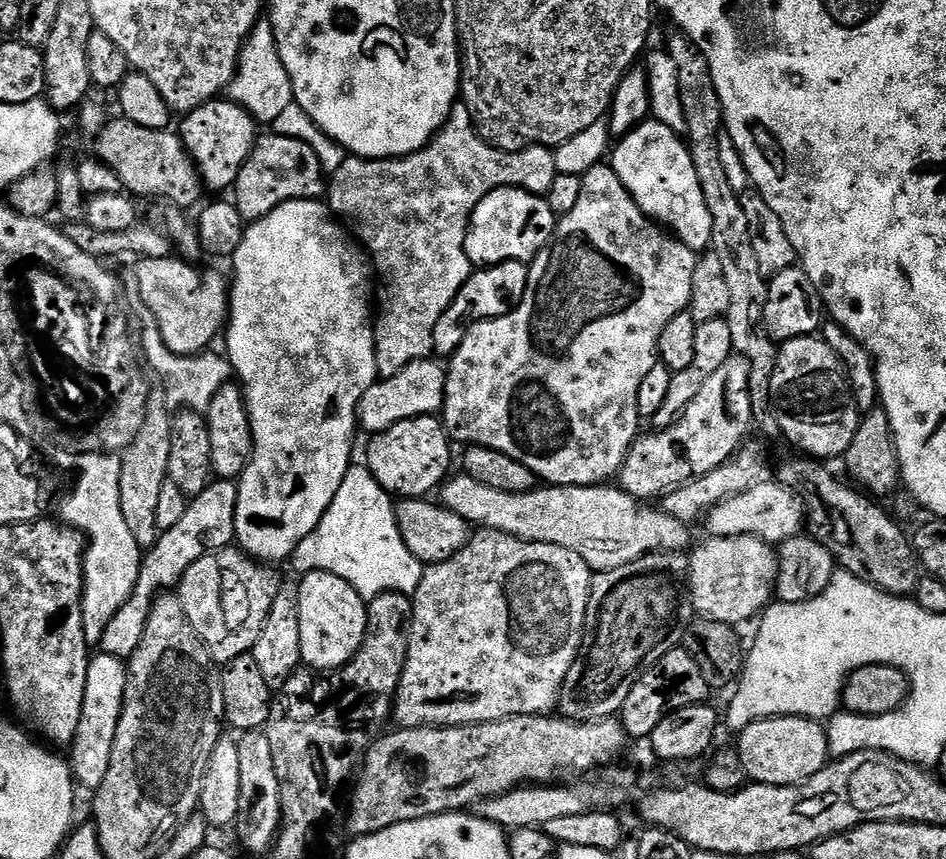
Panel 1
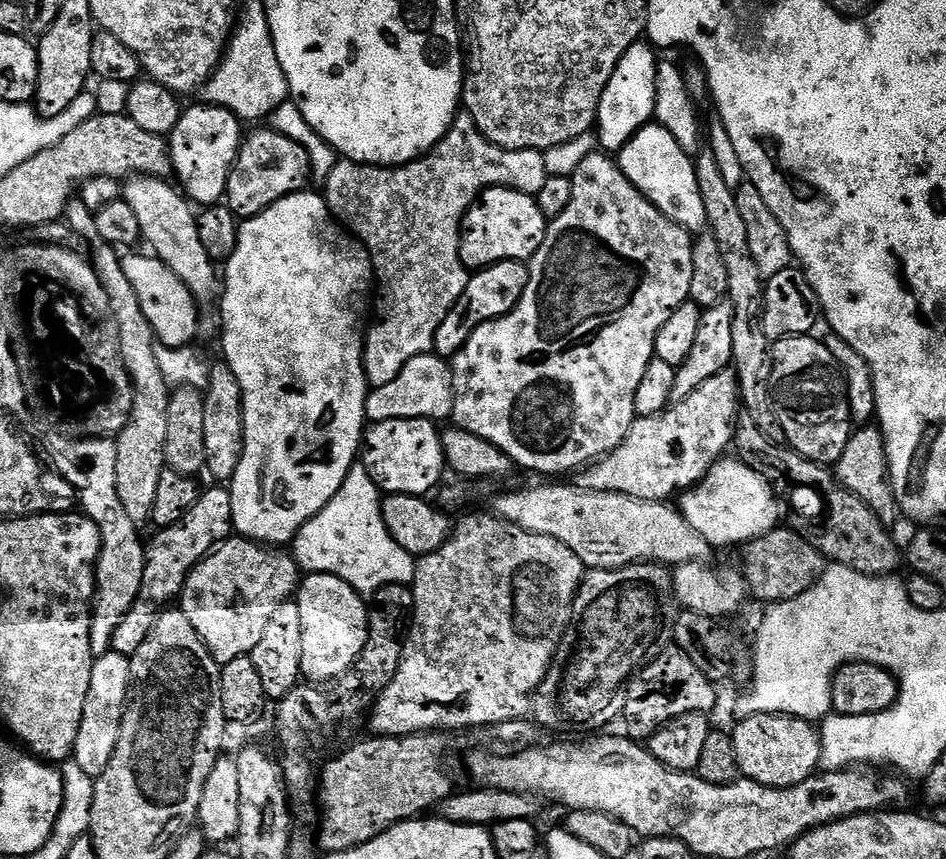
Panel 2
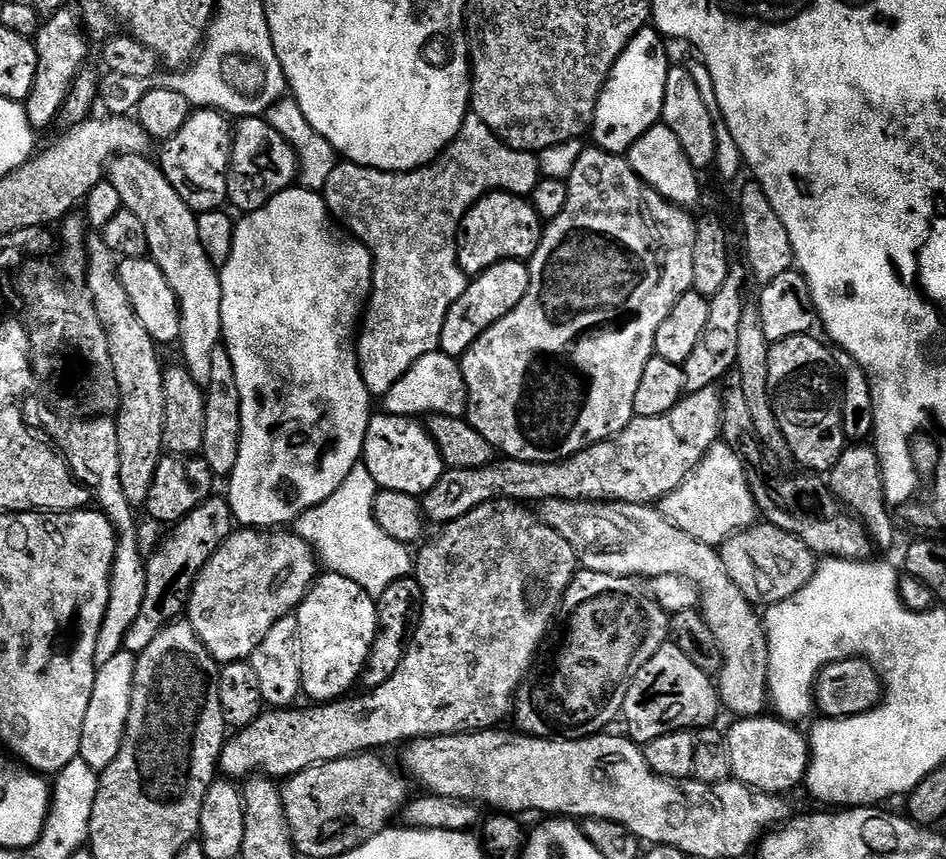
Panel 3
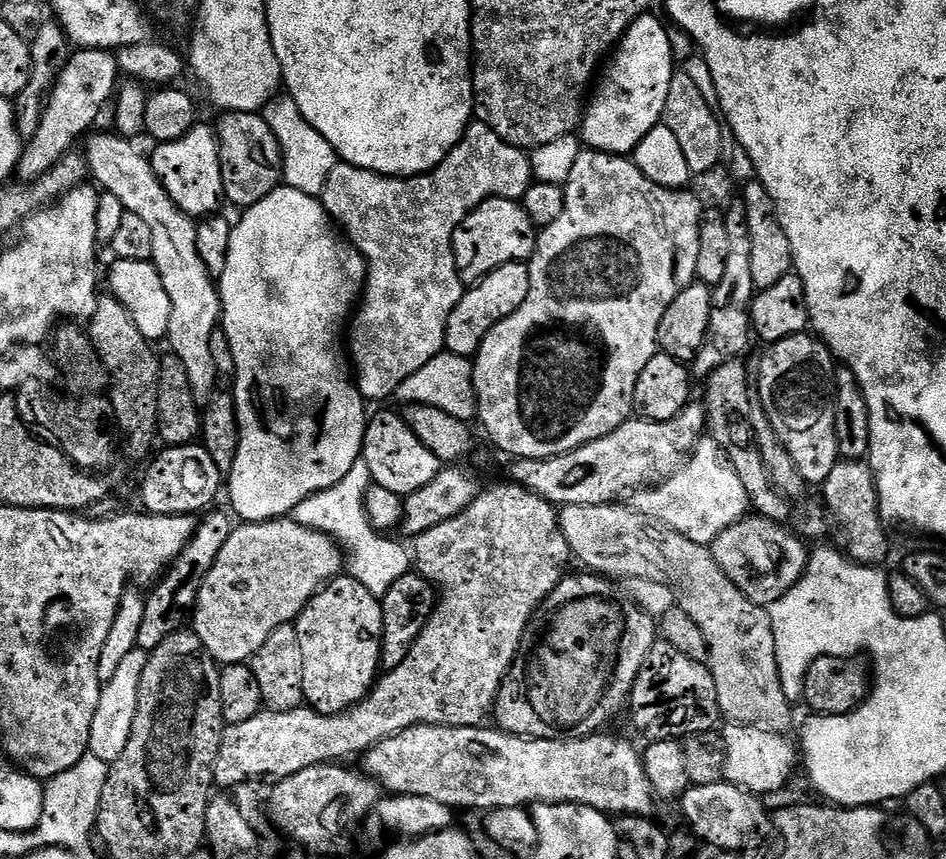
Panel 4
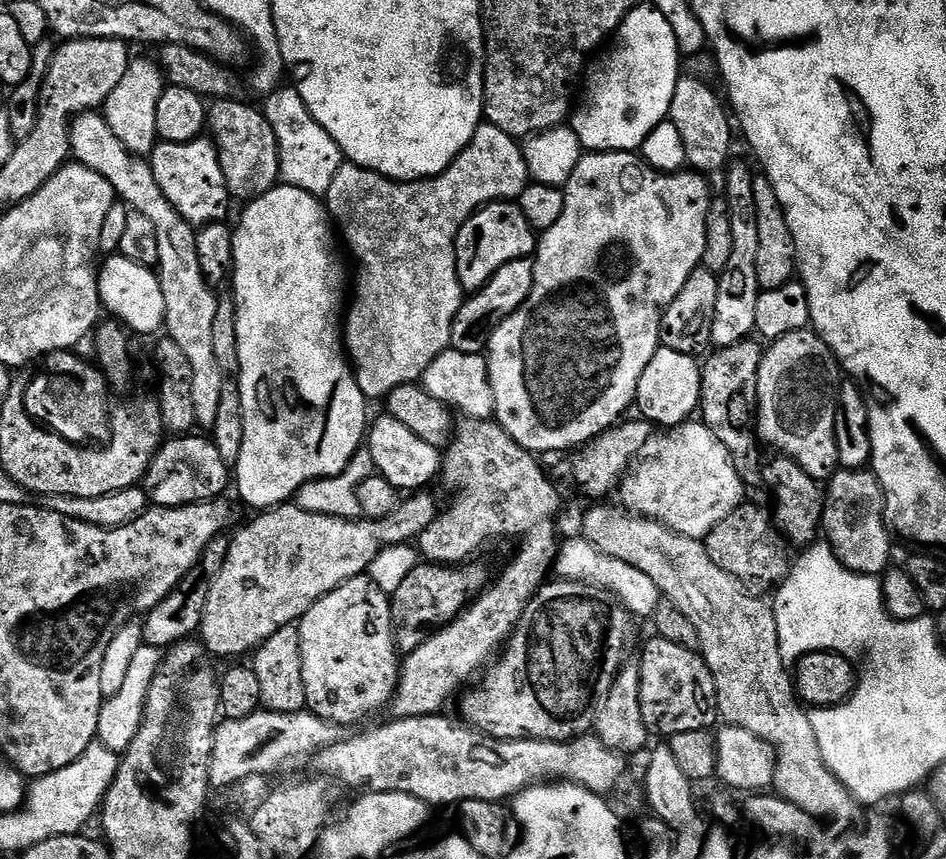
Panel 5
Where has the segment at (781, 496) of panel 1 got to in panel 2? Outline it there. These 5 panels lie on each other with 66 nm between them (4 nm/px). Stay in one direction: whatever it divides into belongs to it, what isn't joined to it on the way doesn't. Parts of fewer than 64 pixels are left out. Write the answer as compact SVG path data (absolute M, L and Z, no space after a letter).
M722 458L695 488L679 497L678 510L713 549L743 546L781 527L780 504L773 485L739 458Z

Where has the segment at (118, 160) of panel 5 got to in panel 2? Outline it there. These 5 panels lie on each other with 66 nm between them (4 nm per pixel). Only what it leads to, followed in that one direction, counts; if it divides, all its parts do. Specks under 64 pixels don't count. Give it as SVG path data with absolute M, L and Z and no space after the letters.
M134 176L123 185L122 199L138 217L138 226L143 243L149 244L156 259L161 260L196 297L204 302L218 292L217 265L206 254L202 238L198 238L197 213L193 205L175 187L168 185L167 179L159 176Z

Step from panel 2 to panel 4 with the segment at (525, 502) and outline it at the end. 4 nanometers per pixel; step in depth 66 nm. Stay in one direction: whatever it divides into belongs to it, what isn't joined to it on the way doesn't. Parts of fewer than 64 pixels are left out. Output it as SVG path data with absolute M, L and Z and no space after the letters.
M623 503L602 506L563 506L558 512L558 527L564 531L569 553L585 564L585 569L608 578L646 578L670 586L678 597L678 607L686 610L690 618L706 634L710 646L708 664L712 670L714 686L718 690L718 706L721 717L734 724L759 724L774 732L787 733L792 724L793 705L782 690L782 678L778 674L778 658L774 650L774 630L770 626L767 607L750 602L746 594L714 562L711 547L690 542L680 532L675 532L647 511L635 512L623 508Z

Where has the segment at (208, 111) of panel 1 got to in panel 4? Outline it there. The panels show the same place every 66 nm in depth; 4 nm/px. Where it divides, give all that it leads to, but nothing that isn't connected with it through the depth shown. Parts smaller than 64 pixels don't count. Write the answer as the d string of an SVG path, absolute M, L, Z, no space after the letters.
M197 126L191 128L185 136L180 140L171 140L165 144L157 143L156 149L150 152L152 169L154 174L158 174L158 178L162 182L162 186L166 190L166 194L170 194L170 198L180 209L193 218L203 218L221 211L220 204L225 203L224 187L222 186L222 166L220 165L220 146L216 139L216 133L211 127L203 128Z

